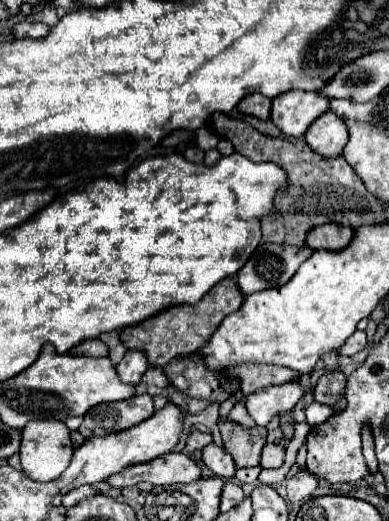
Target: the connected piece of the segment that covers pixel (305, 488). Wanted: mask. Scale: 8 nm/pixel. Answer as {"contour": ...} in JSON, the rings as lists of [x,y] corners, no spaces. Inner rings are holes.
{"contour":[[[301,446],[299,454],[297,454],[297,464],[299,464],[299,472],[287,480],[287,496],[291,502],[299,502],[305,496],[311,496],[313,490],[317,488],[317,476],[313,476],[307,468],[305,468],[305,446]]]}

